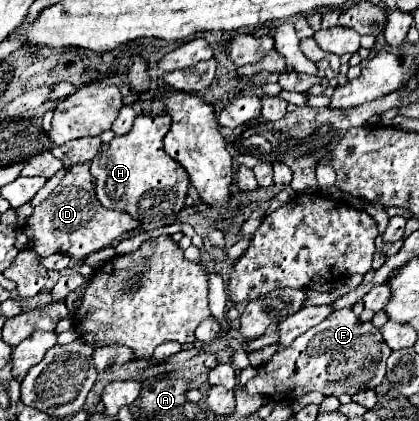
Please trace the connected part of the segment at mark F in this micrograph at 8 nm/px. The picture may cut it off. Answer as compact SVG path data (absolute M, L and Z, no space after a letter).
M342 308L326 322L298 336L290 346L280 346L272 360L258 368L258 374L246 384L248 394L262 394L276 402L292 402L306 392L318 390L326 396L356 394L376 388L384 380L386 360L392 354L372 322L360 322L352 308Z

